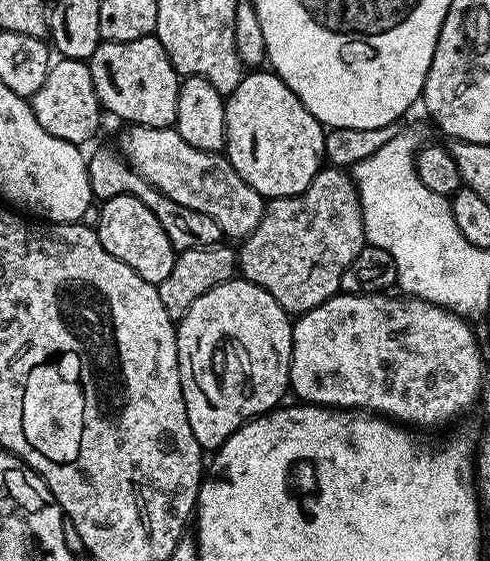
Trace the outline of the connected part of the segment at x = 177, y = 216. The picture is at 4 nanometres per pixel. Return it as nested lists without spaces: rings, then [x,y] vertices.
[[[114,149],[111,150],[99,150],[95,155],[87,158],[89,186],[96,199],[106,200],[113,196],[128,194],[141,200],[141,204],[145,204],[145,208],[149,208],[149,212],[153,212],[153,216],[157,216],[161,228],[165,228],[165,236],[169,236],[171,245],[175,247],[176,251],[215,246],[218,242],[224,241],[225,236],[221,232],[221,228],[217,228],[217,220],[213,220],[201,212],[193,212],[193,208],[185,208],[181,204],[177,204],[177,200],[165,196],[160,190],[147,183],[129,163],[123,161],[122,154]]]

